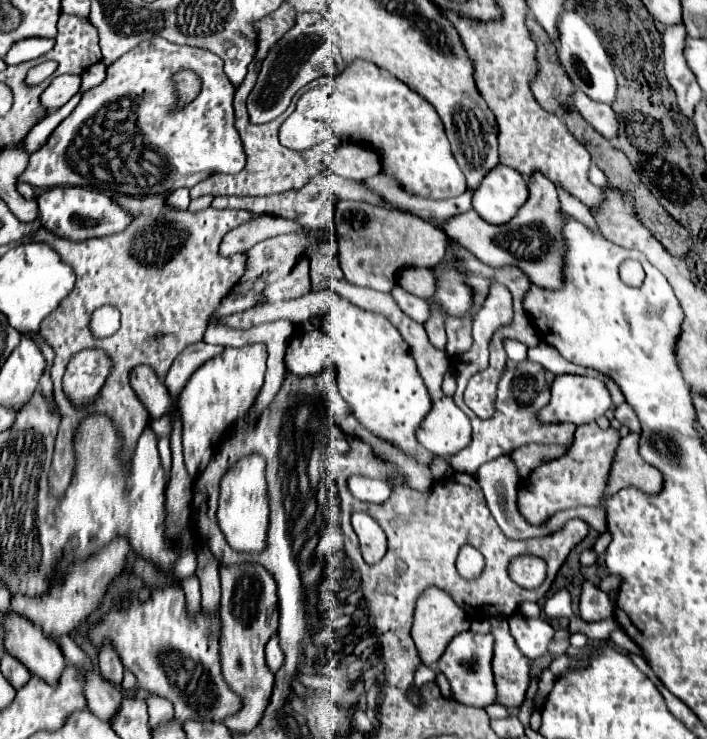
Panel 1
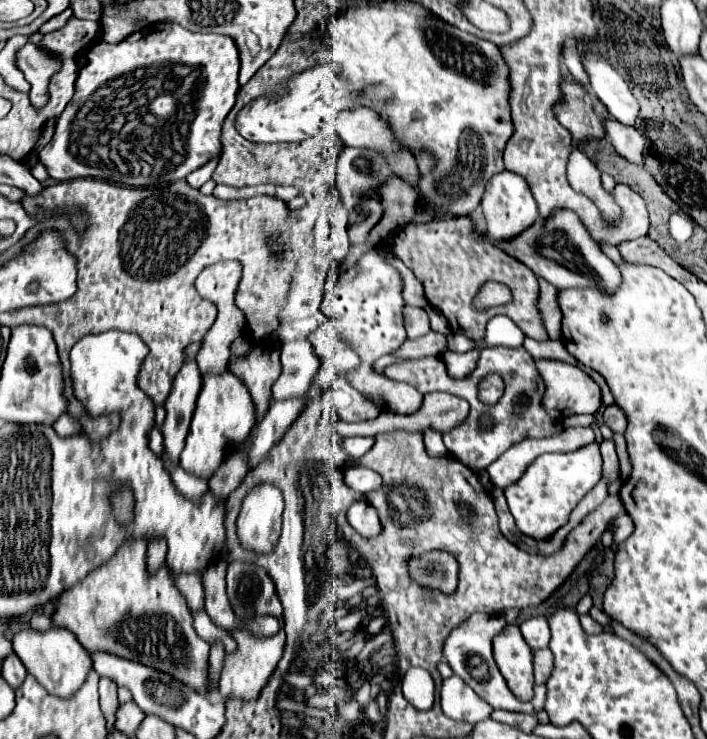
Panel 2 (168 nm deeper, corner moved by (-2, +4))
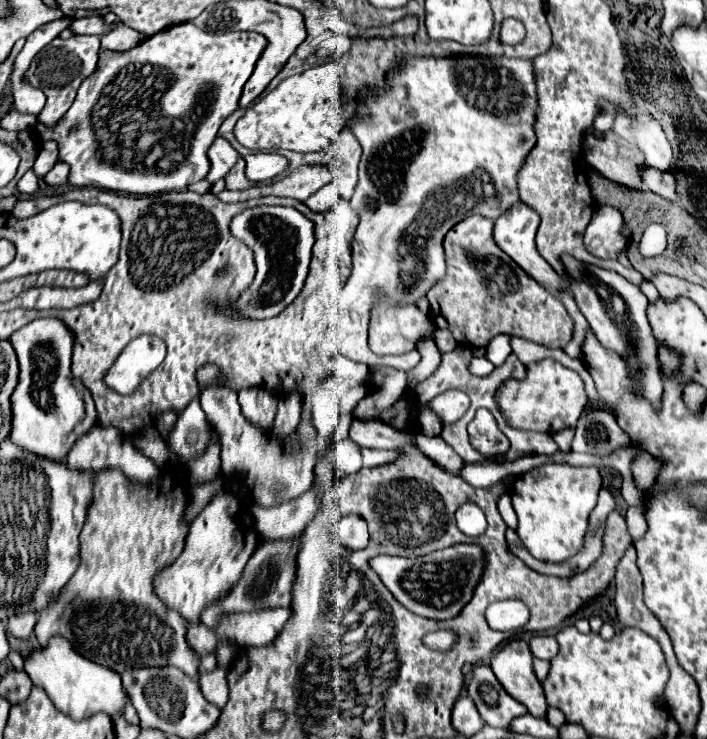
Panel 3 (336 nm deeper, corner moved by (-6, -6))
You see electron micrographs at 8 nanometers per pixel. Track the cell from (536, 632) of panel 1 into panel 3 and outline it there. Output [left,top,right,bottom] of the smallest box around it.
[530,636,558,660]

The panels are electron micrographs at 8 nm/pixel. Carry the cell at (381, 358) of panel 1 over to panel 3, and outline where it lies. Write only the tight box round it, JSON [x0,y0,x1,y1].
[370,300,436,356]

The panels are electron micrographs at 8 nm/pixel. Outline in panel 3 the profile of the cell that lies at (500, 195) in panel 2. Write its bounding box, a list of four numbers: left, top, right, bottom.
[494,202,568,292]

